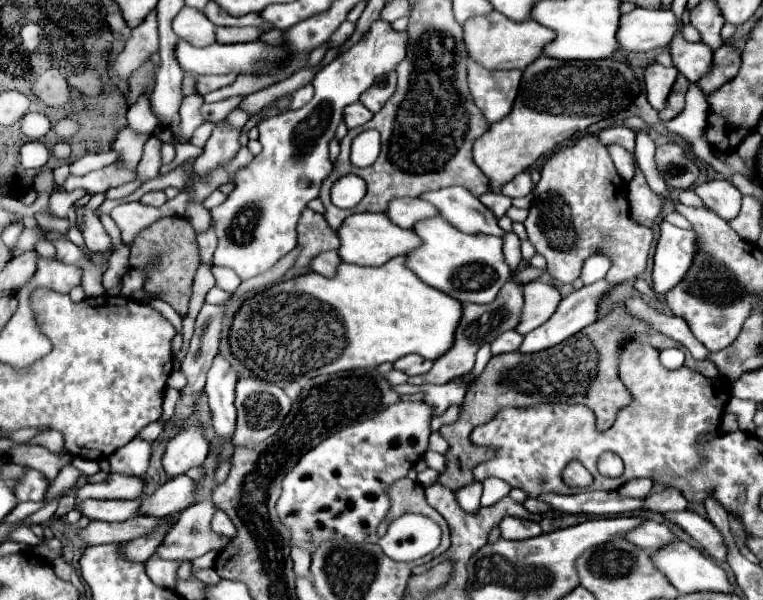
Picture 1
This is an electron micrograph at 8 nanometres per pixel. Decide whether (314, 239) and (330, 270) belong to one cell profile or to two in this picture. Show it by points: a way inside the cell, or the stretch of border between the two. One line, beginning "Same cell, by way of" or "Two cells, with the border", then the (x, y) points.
Two cells, with the border (309, 270), (311, 262), (320, 253), (337, 250)

